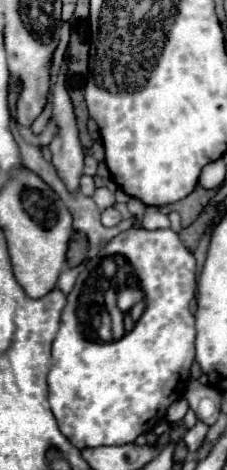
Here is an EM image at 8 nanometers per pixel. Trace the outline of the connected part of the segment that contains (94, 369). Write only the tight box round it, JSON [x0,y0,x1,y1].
[47,227,195,449]

